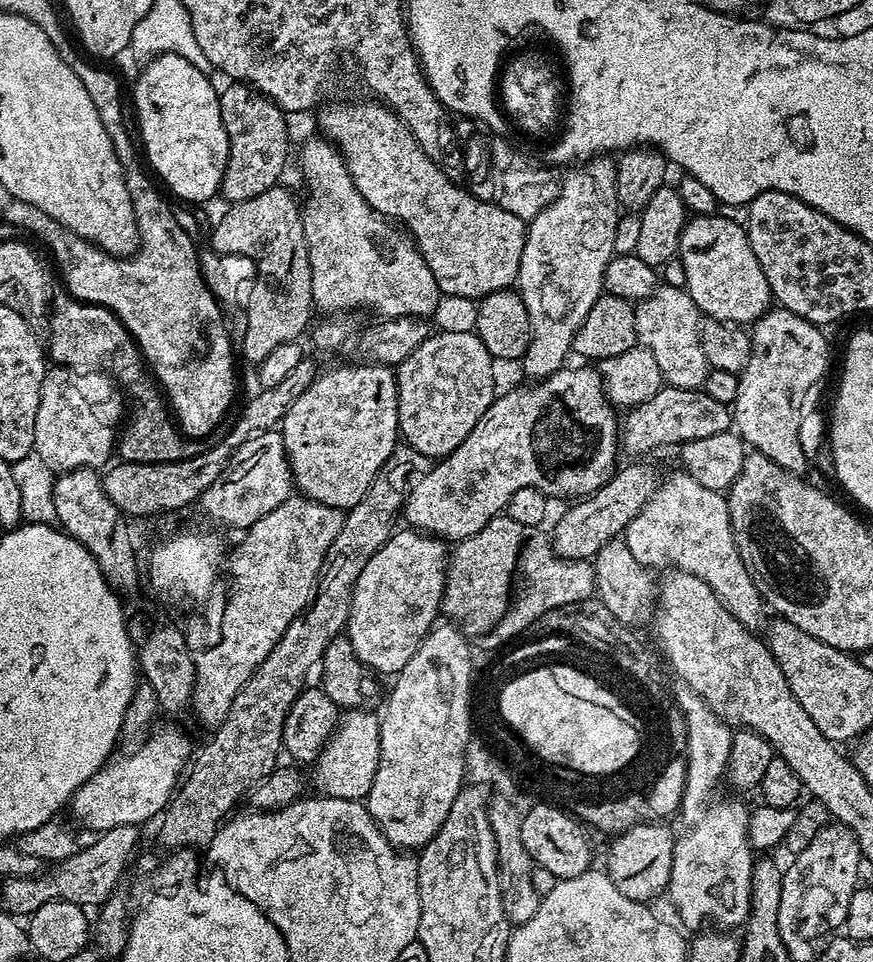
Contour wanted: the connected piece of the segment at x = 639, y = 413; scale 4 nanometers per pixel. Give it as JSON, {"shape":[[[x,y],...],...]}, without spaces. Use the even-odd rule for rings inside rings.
{"shape":[[[665,386],[654,398],[636,405],[622,420],[622,448],[628,452],[648,452],[651,448],[660,448],[663,444],[679,446],[694,438],[710,438],[710,434],[722,434],[729,431],[734,424],[734,412],[729,405],[710,398],[703,390],[694,388],[674,388]]]}

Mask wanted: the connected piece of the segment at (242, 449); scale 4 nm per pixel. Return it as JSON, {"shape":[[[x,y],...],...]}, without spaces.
{"shape":[[[269,430],[237,443],[231,463],[200,495],[198,508],[216,524],[246,530],[251,524],[258,522],[258,518],[282,506],[282,502],[289,500],[293,492],[292,472],[288,469],[288,458],[284,455],[284,439],[279,431]]]}

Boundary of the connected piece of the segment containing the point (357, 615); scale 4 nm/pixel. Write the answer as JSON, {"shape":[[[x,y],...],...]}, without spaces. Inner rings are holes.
{"shape":[[[419,530],[407,531],[393,531],[392,537],[385,542],[382,550],[378,550],[378,554],[374,554],[374,558],[370,558],[366,566],[362,566],[362,574],[358,574],[358,582],[352,587],[346,635],[356,657],[376,674],[400,672],[402,666],[406,666],[406,662],[414,658],[418,646],[437,623],[436,615],[441,615],[442,601],[446,595],[449,553],[446,548],[444,550],[445,541]]]}

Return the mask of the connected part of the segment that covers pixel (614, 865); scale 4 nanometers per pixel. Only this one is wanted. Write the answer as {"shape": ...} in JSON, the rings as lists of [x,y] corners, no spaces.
{"shape":[[[664,822],[636,824],[613,839],[608,848],[608,876],[622,894],[631,900],[653,902],[668,891],[670,870],[676,854],[677,837]]]}

